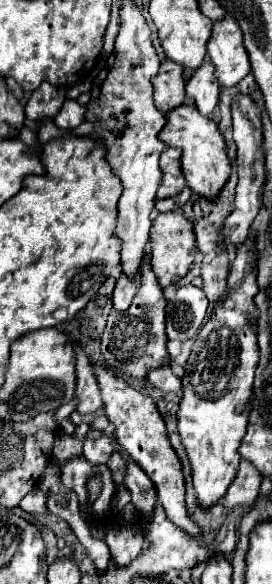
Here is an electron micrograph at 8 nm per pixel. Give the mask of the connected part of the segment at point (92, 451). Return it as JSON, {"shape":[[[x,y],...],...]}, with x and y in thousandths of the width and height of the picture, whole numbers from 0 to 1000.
{"shape":[[[382,745],[353,755],[331,755],[331,752],[309,755],[309,776],[301,779],[338,796],[382,796],[412,776],[419,776],[419,765],[412,765],[412,755],[397,752],[397,745]]]}

